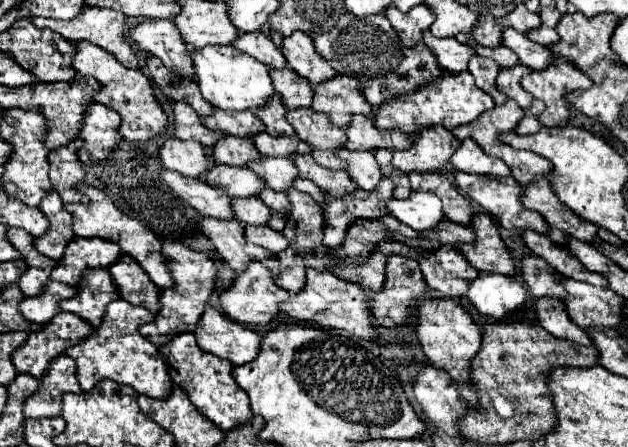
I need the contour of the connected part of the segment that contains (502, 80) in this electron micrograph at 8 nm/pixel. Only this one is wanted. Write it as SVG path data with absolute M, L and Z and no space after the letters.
M515 65L511 69L501 69L497 77L497 89L503 91L509 99L517 101L521 109L529 109L533 103L533 95L525 93L521 87L521 77L525 77L525 73L531 73L531 69L525 65Z

